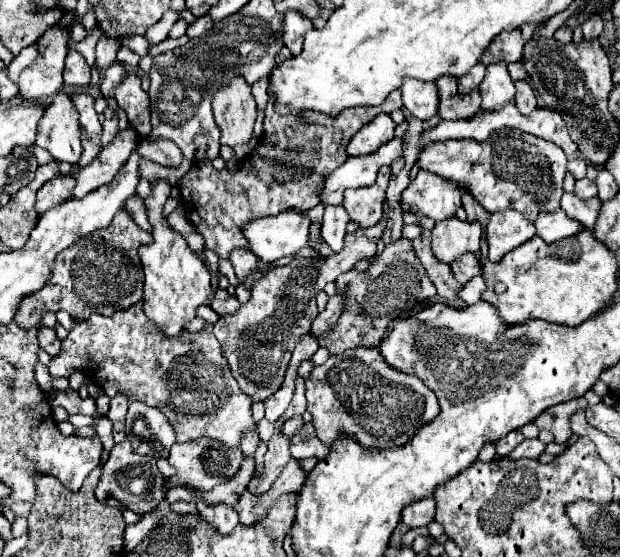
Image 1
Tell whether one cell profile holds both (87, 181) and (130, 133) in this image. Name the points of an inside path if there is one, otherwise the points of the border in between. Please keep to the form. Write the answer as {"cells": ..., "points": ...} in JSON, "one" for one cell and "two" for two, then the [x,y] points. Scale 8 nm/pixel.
{"cells":"one","points":[[105,177]]}

